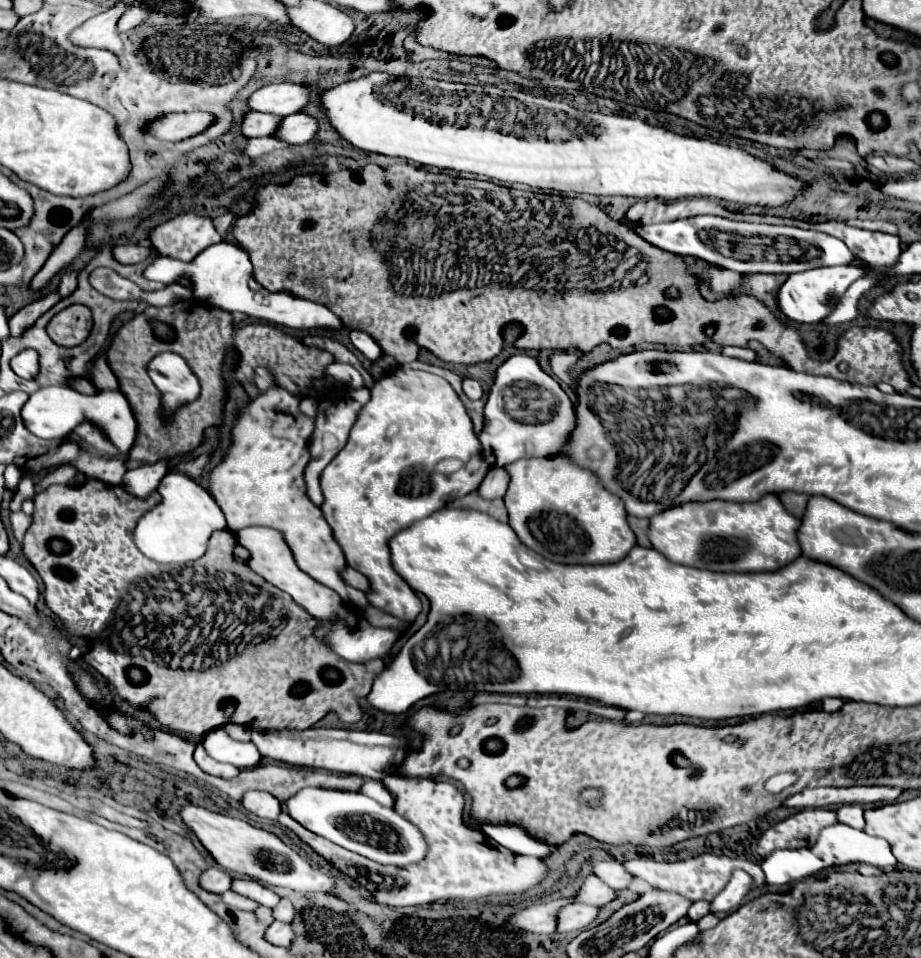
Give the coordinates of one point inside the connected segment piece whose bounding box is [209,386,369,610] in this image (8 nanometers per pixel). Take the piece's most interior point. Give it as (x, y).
(260, 483)

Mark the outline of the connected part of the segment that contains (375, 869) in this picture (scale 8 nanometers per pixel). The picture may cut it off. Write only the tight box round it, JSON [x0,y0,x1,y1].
[279,774,549,906]

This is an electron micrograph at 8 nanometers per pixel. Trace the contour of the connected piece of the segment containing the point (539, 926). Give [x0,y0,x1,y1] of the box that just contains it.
[511,898,575,934]

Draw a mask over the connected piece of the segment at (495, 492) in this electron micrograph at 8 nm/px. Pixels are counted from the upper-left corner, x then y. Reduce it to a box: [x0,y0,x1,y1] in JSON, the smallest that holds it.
[477,468,509,500]

